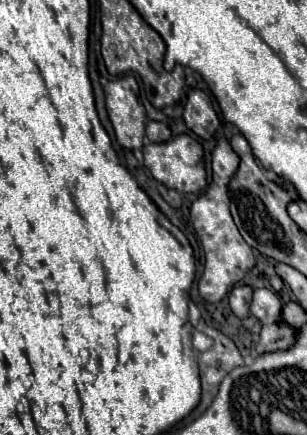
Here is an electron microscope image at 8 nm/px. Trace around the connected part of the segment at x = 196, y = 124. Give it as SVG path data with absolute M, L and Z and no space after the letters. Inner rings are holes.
M202 90L190 92L186 108L184 108L184 122L196 136L200 136L204 140L210 140L216 134L220 120L216 116L210 96L206 92L202 92Z

